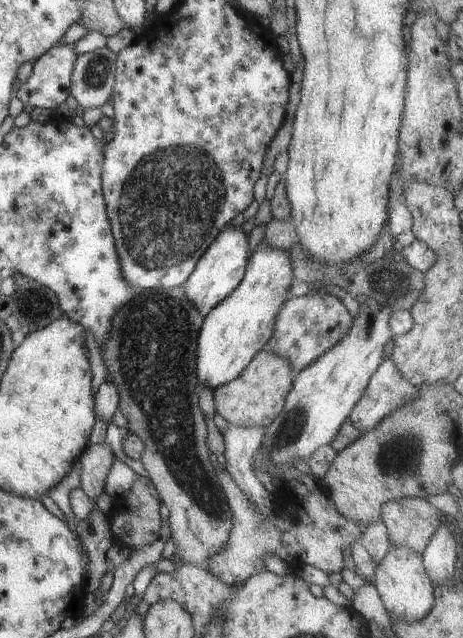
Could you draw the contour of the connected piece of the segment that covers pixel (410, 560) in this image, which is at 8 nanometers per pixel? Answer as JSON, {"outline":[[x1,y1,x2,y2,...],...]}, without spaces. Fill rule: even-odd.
{"outline":[[408,546,391,547,386,556,377,563,374,584,386,612,392,618,396,616,406,622,416,622,422,620,434,606,434,586,424,568,422,555,410,550]]}

